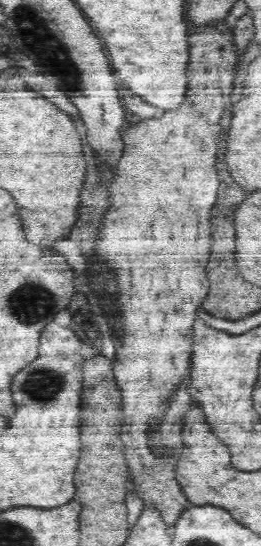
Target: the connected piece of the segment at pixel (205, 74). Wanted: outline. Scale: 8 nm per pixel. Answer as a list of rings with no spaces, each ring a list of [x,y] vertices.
[[[227,16],[223,19],[215,19],[210,23],[197,24],[197,28],[193,28],[193,32],[197,32],[197,36],[193,36],[193,48],[191,48],[191,66],[189,66],[189,88],[187,89],[187,98],[185,98],[185,104],[181,104],[179,108],[175,110],[165,110],[159,118],[147,118],[147,120],[136,120],[137,124],[131,124],[131,128],[125,130],[123,140],[125,141],[125,154],[123,158],[119,160],[117,164],[117,180],[115,180],[115,210],[111,214],[111,222],[105,222],[109,224],[109,228],[105,228],[103,232],[103,238],[105,242],[99,244],[99,252],[103,256],[109,256],[111,262],[115,264],[119,276],[121,276],[121,282],[123,282],[123,316],[125,316],[125,324],[127,324],[127,346],[115,346],[117,348],[116,360],[113,363],[114,368],[114,379],[117,385],[121,388],[123,393],[122,399],[125,404],[125,418],[127,422],[131,420],[131,424],[125,424],[125,454],[127,461],[127,469],[129,478],[137,485],[137,491],[145,497],[145,506],[157,506],[162,510],[163,517],[169,521],[169,524],[173,526],[174,522],[179,518],[180,514],[187,509],[189,503],[187,502],[186,496],[180,491],[179,485],[175,482],[175,468],[171,461],[163,466],[155,464],[155,460],[149,456],[147,448],[145,448],[145,438],[143,438],[143,426],[149,418],[149,414],[153,414],[155,410],[159,410],[159,404],[163,400],[163,396],[167,394],[167,390],[177,384],[183,374],[189,370],[189,356],[191,356],[191,346],[193,346],[193,332],[191,332],[191,326],[193,326],[193,320],[197,318],[197,308],[201,306],[201,300],[207,296],[209,292],[209,280],[207,280],[207,272],[205,272],[205,264],[207,264],[207,258],[209,258],[209,248],[211,248],[211,232],[209,232],[209,216],[211,216],[211,208],[215,206],[217,202],[217,192],[219,192],[219,178],[217,178],[217,168],[215,168],[215,158],[219,154],[219,134],[223,128],[221,128],[221,120],[225,118],[225,114],[231,110],[233,106],[233,100],[231,100],[231,88],[233,88],[233,78],[235,78],[236,70],[239,58],[241,58],[241,50],[237,47],[237,37],[235,28],[235,19]]]

